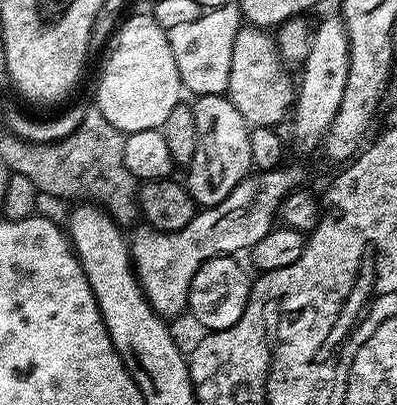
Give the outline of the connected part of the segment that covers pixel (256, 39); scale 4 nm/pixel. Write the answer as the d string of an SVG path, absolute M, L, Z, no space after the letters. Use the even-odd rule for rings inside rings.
M251 24L241 25L234 40L234 52L230 56L230 80L226 96L248 121L249 127L275 127L276 122L283 120L287 110L289 113L294 94L288 91L287 84L280 79L280 70L282 63L273 35Z

